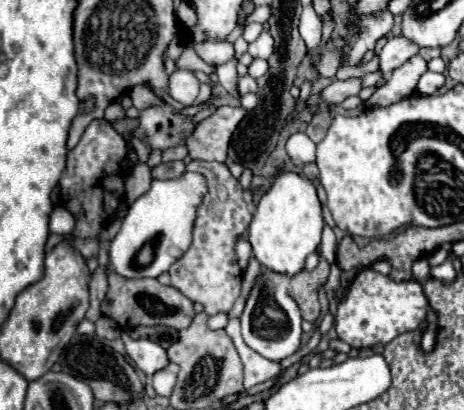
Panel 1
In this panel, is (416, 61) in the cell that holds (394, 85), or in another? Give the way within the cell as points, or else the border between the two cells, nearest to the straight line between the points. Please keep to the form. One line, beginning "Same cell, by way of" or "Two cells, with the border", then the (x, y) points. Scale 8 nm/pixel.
Same cell, by way of (403, 82)

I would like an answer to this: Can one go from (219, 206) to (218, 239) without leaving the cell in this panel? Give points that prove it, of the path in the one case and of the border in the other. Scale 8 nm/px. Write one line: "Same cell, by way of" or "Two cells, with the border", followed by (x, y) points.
Same cell, by way of (220, 237)

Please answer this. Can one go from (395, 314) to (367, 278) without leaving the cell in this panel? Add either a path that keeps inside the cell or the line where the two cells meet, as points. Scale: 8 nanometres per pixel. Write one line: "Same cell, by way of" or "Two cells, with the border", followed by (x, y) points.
Same cell, by way of (393, 293), (376, 283)

